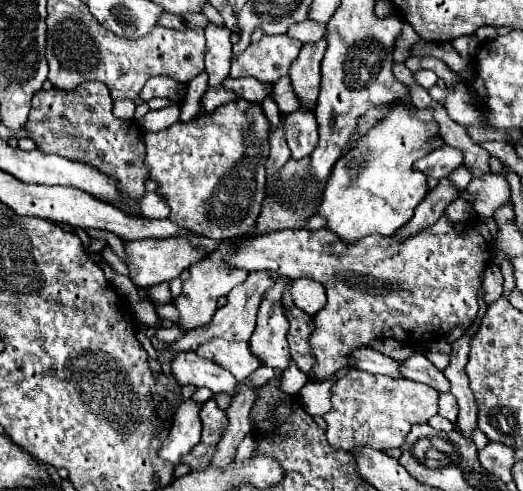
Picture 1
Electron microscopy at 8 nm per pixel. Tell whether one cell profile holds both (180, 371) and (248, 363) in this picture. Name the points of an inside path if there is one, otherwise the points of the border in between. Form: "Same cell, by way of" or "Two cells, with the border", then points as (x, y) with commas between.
Two cells, with the border (195, 351), (200, 357), (217, 361), (226, 366), (230, 373), (234, 374), (237, 382)

